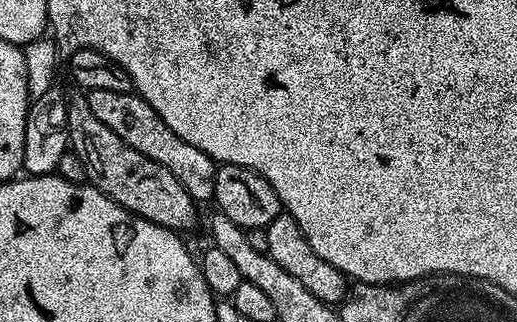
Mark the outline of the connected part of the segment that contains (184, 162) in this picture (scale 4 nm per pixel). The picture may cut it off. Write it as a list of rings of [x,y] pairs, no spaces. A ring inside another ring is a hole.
[[[101,90],[87,91],[87,96],[90,112],[94,112],[94,116],[98,116],[98,120],[102,120],[102,124],[106,124],[106,128],[110,128],[114,136],[122,136],[122,140],[130,144],[130,148],[142,152],[142,156],[150,156],[154,164],[162,164],[162,168],[167,168],[177,178],[178,184],[182,184],[182,188],[190,192],[193,202],[203,204],[213,201],[217,163],[206,156],[202,148],[194,148],[194,144],[186,144],[182,136],[170,132],[170,128],[166,128],[166,120],[162,120],[162,116],[158,116],[158,112],[154,112],[154,108],[150,108],[144,98],[135,92]]]

